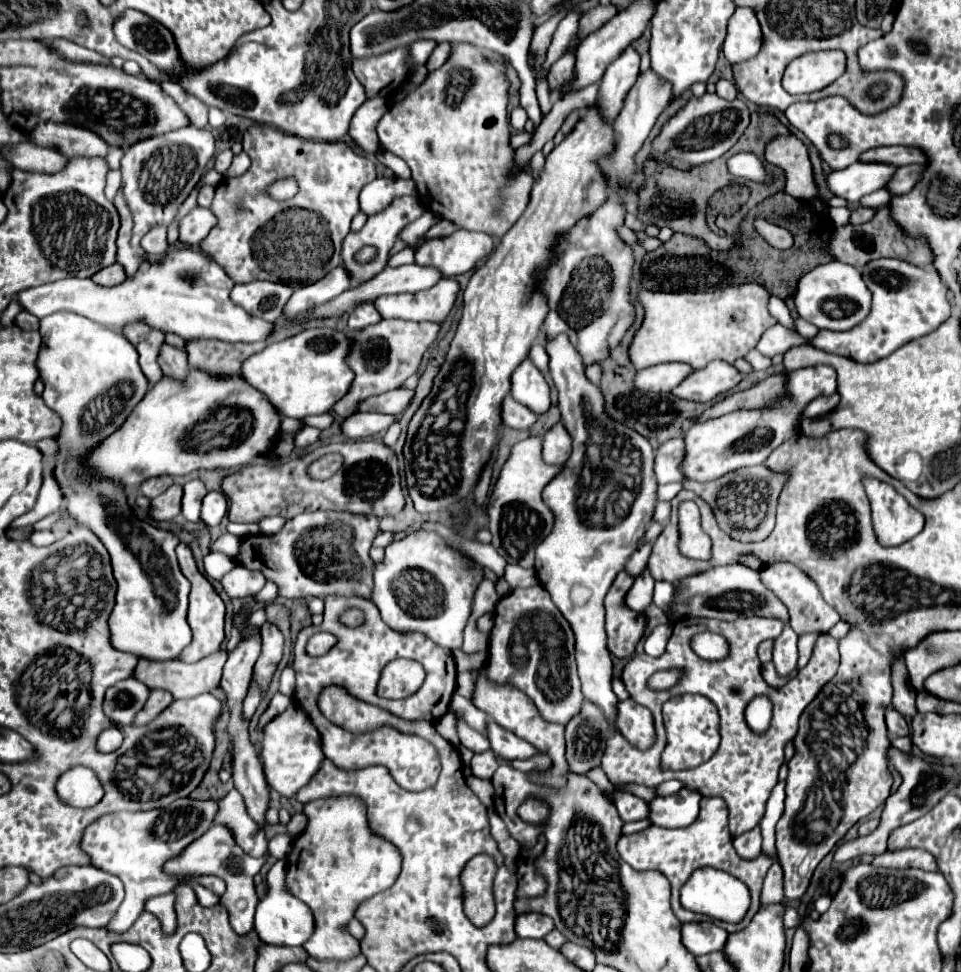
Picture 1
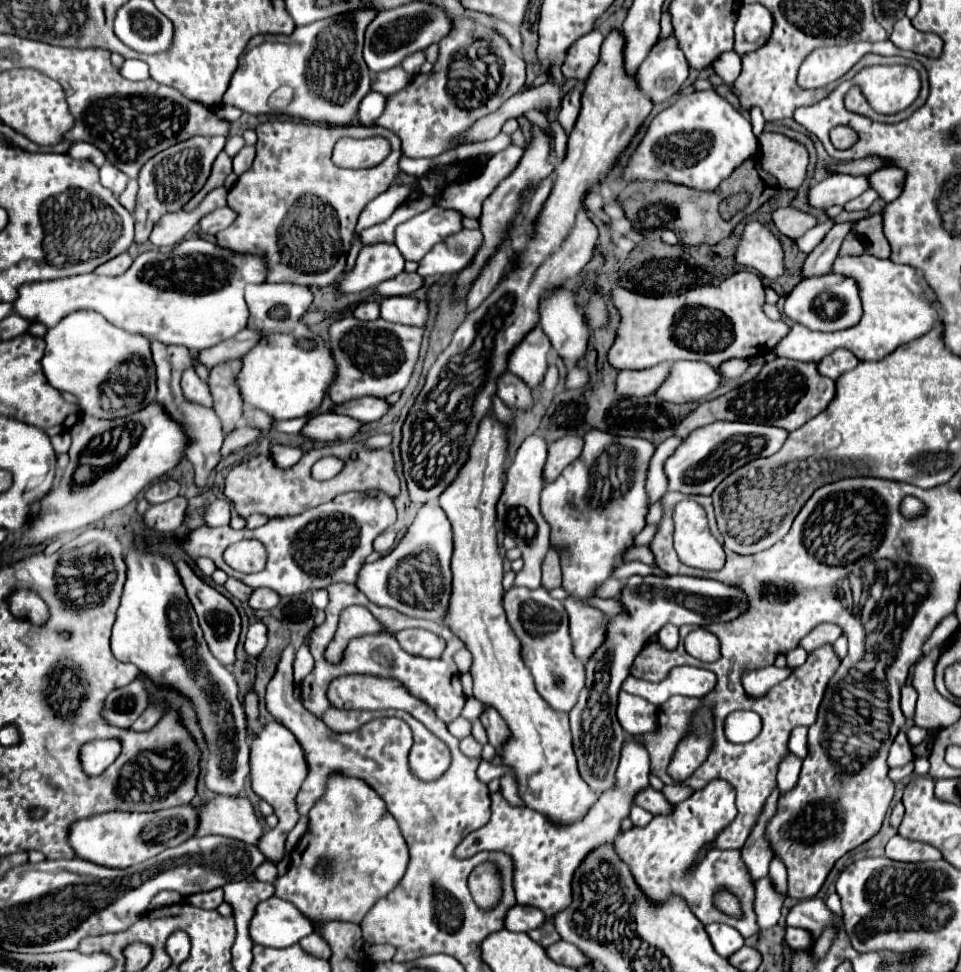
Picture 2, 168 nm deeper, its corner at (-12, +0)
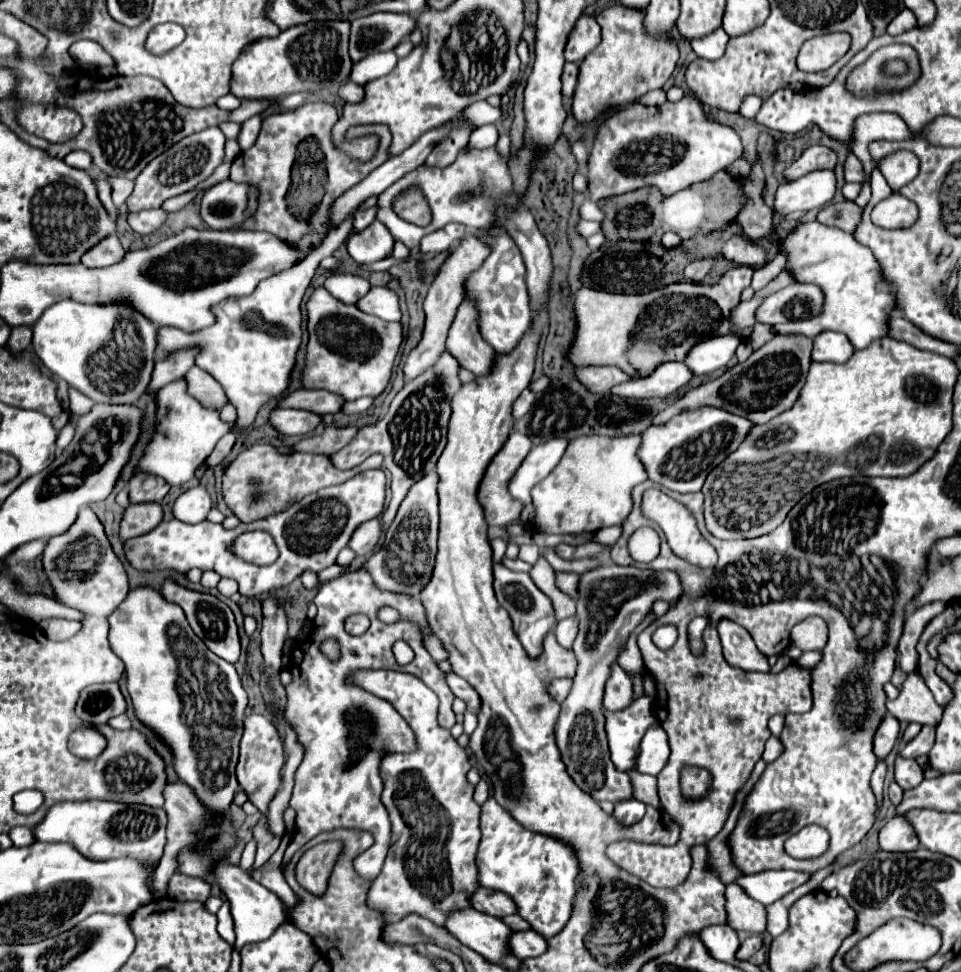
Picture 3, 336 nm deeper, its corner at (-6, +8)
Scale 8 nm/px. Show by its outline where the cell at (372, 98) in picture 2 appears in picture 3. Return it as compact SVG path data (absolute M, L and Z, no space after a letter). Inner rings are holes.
M346 82L342 88L340 88L340 98L344 102L350 102L350 104L356 104L360 100L364 100L364 88L360 84L354 84L354 82Z

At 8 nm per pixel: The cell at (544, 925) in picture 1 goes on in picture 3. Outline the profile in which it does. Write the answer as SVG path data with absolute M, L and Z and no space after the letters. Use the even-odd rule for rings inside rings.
M480 888L472 896L472 908L498 918L516 914L516 902L512 902L512 898L508 898L506 894L500 894L498 890L488 890L488 888Z

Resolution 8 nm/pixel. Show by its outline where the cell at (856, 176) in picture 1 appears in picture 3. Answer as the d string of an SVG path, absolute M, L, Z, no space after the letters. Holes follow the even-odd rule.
M820 170L806 174L794 182L782 184L776 192L774 212L776 214L792 214L792 212L808 212L812 208L822 208L832 202L836 192L836 174L834 170Z

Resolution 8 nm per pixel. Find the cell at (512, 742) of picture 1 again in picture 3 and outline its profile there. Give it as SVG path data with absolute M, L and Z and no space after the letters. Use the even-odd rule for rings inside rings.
M446 672L446 680L448 680L448 686L452 688L452 692L468 704L468 710L478 714L480 712L480 694L476 694L476 690L464 678L460 678L452 672Z

